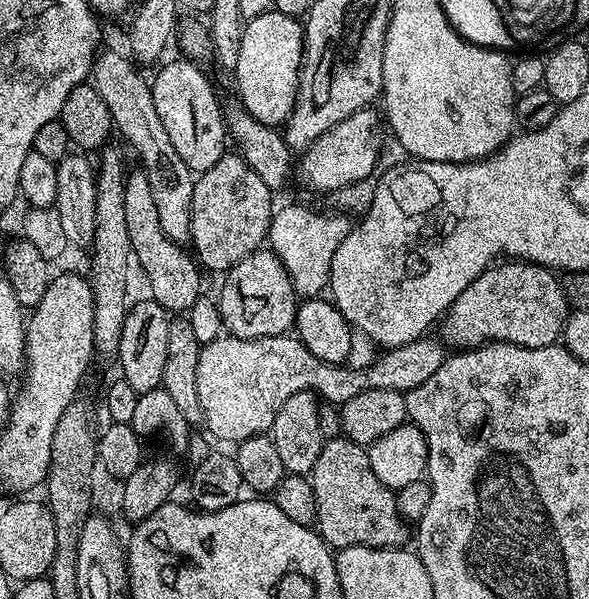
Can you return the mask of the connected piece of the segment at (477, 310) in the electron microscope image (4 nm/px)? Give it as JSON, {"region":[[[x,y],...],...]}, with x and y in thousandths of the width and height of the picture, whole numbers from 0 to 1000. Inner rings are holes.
{"region":[[[849,436],[820,452],[761,511],[745,541],[745,564],[762,581],[793,583],[818,573],[871,573],[900,583],[939,578],[958,558],[958,539],[964,534],[968,511],[954,471],[932,447],[915,439],[888,436]]]}

